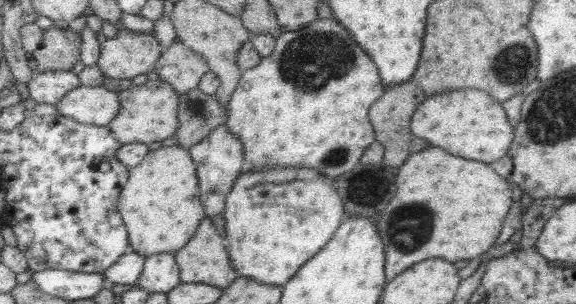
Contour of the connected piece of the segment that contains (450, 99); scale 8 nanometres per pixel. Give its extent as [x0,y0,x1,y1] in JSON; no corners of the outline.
[410,90,513,162]

